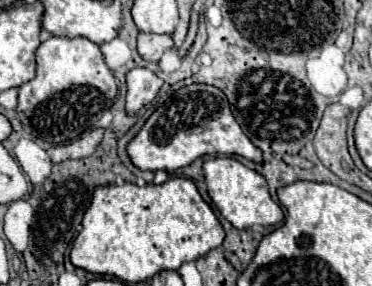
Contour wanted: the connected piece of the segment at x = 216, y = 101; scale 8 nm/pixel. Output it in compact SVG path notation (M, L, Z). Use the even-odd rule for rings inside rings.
M190 84L176 90L146 120L142 130L128 144L128 154L136 168L152 172L174 172L206 154L236 154L254 162L262 162L262 152L248 140L240 124L234 120L224 92L208 84Z

